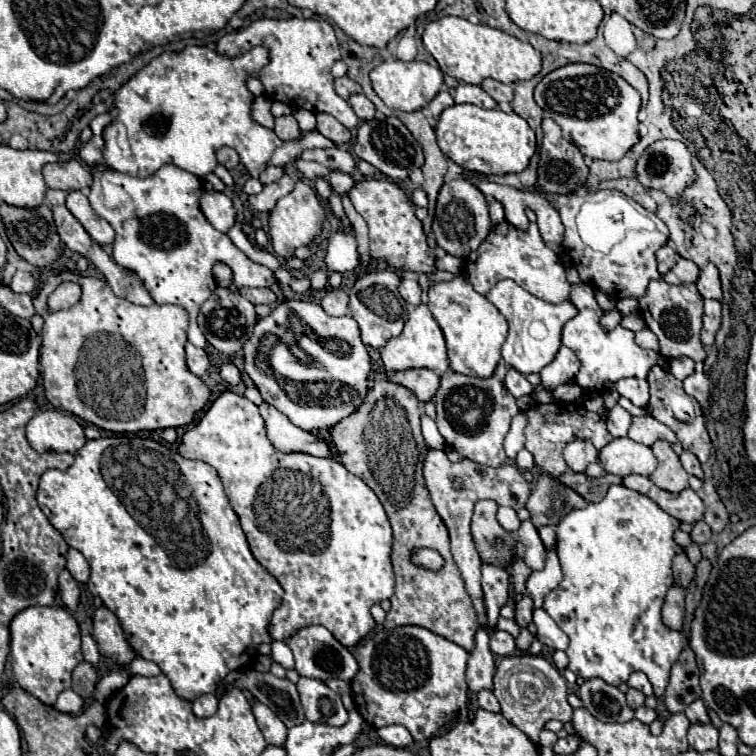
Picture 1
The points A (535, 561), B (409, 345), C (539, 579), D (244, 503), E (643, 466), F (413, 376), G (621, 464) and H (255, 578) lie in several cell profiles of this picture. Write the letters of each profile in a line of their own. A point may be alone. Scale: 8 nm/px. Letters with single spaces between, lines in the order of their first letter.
A
B
C
D
E G
F
H

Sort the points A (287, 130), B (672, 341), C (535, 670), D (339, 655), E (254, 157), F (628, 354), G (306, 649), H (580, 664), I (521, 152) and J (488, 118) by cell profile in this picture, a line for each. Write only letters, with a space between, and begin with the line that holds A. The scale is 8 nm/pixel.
A
B
C
D G
E
F
H
I J

